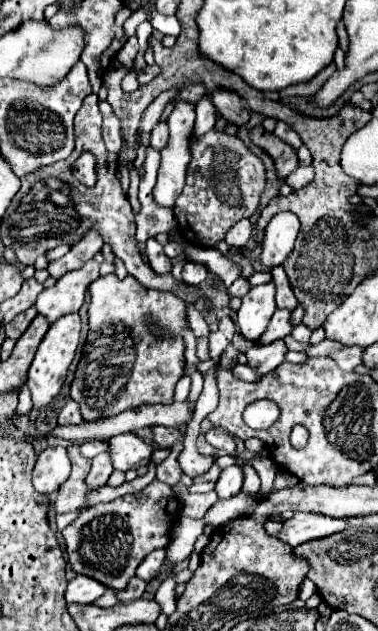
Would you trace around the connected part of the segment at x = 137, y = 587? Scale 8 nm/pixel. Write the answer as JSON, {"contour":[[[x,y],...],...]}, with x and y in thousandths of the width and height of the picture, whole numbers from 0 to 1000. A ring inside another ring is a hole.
{"contour":[[[352,914],[352,921],[341,921],[341,927],[336,927],[331,933],[304,937],[304,943],[310,943],[310,949],[315,949],[320,956],[352,952],[352,949],[368,949],[368,946],[384,940],[386,930],[389,922],[373,921],[368,914]]]}

